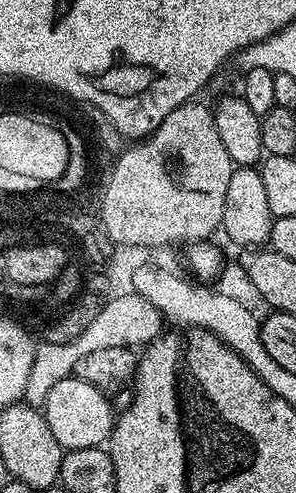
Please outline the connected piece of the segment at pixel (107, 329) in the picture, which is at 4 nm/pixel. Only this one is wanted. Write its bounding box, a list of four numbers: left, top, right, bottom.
[23,293,162,409]

